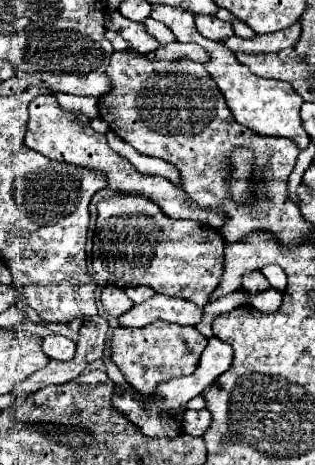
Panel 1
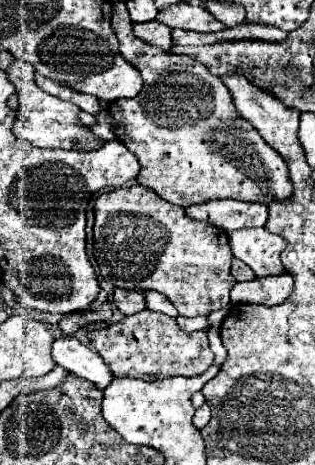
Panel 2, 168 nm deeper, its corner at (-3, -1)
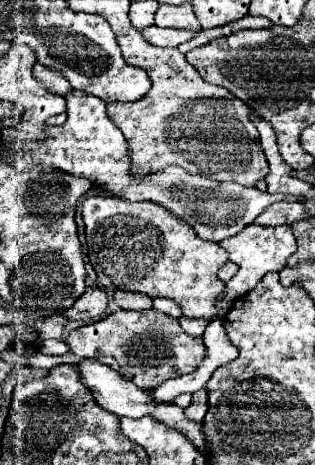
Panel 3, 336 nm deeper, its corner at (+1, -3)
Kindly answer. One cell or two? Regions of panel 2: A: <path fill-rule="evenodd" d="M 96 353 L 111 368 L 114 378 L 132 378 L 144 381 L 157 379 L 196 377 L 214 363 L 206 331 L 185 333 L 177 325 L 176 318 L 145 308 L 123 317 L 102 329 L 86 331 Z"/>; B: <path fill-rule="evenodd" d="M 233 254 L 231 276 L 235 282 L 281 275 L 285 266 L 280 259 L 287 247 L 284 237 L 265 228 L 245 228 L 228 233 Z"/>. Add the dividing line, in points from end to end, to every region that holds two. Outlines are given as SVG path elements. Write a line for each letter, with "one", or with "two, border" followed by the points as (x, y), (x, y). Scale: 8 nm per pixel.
A: one
B: two, border (234, 258), (242, 260), (255, 277)

